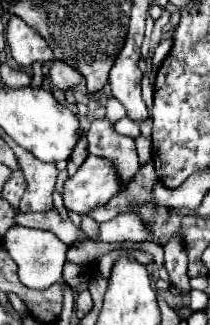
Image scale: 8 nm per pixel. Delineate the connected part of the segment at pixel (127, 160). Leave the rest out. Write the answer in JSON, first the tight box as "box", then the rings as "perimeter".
{"box":[87,119,137,181],"perimeter":[[[95,119],[87,131],[89,141],[89,153],[99,157],[109,157],[113,163],[117,163],[119,173],[123,173],[125,181],[129,181],[137,169],[137,151],[135,141],[131,137],[119,135],[109,119]]]}

